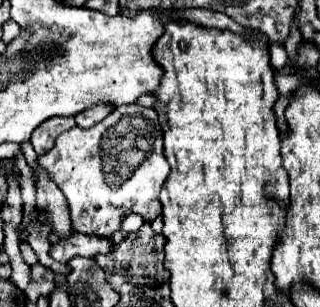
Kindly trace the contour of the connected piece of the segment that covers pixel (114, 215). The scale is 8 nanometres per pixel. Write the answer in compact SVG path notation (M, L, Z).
M139 105L115 107L111 115L89 129L73 127L61 133L55 147L37 159L63 191L73 229L79 233L111 237L129 213L153 221L161 215L159 191L169 175L163 155L163 131L153 109Z

